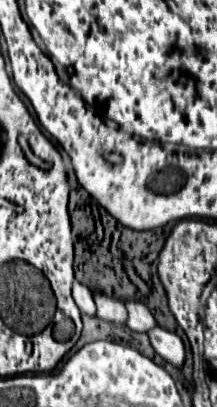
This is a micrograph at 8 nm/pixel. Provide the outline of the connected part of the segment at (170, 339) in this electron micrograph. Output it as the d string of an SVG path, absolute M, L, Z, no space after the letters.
M154 327L148 333L148 337L150 337L150 343L152 343L154 351L164 361L168 361L170 365L182 369L182 365L184 365L184 343L176 333L170 333L162 327Z

